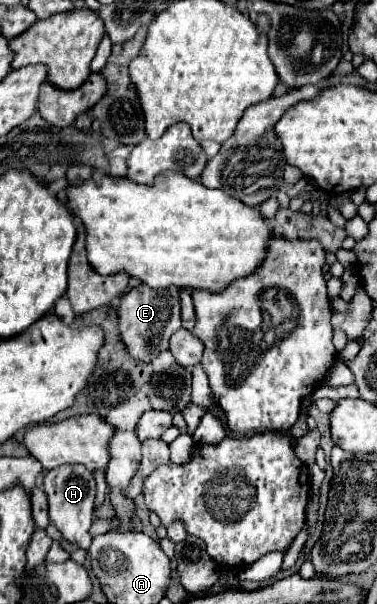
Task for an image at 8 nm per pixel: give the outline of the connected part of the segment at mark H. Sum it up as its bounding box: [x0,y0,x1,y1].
[44,466,96,550]

